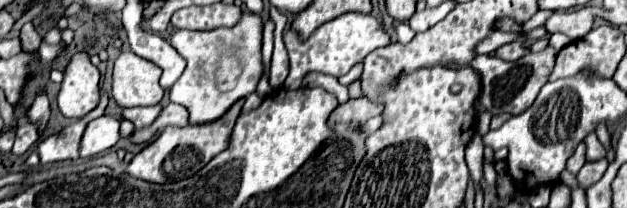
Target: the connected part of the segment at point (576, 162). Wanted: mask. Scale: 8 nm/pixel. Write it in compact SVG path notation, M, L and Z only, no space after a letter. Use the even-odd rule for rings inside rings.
M582 142L582 144L578 144L576 152L570 156L570 160L566 164L566 170L572 172L572 174L576 174L584 166L584 162L586 162L586 144Z

